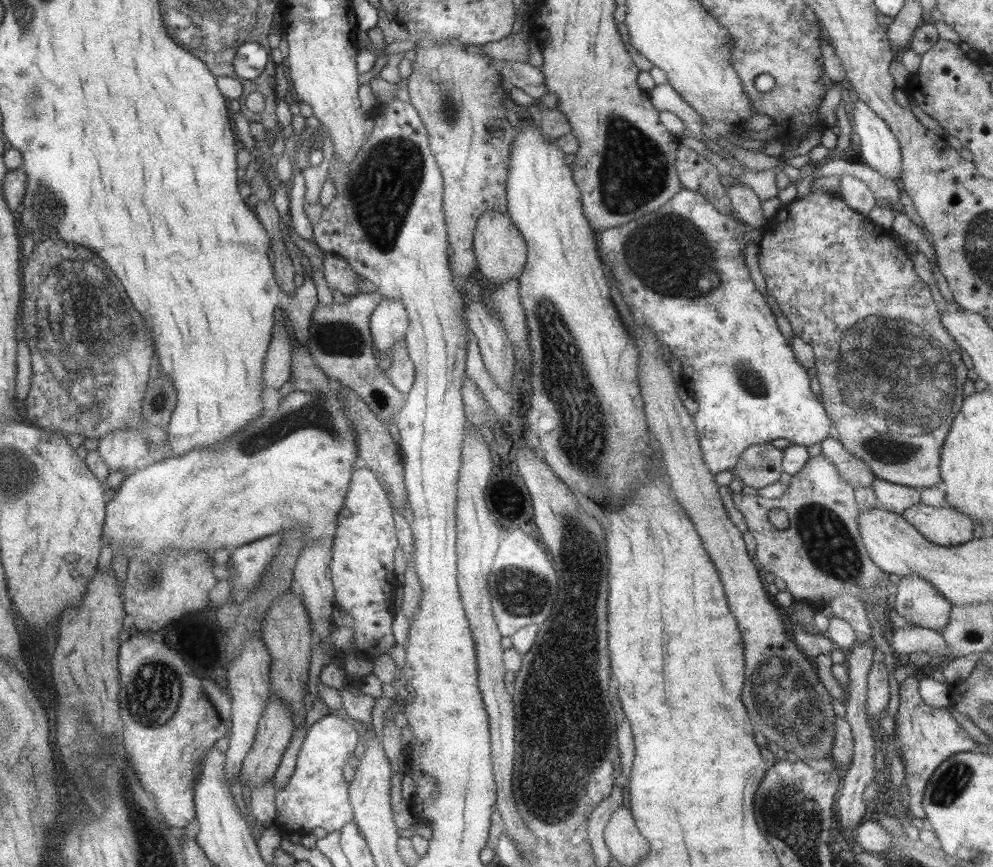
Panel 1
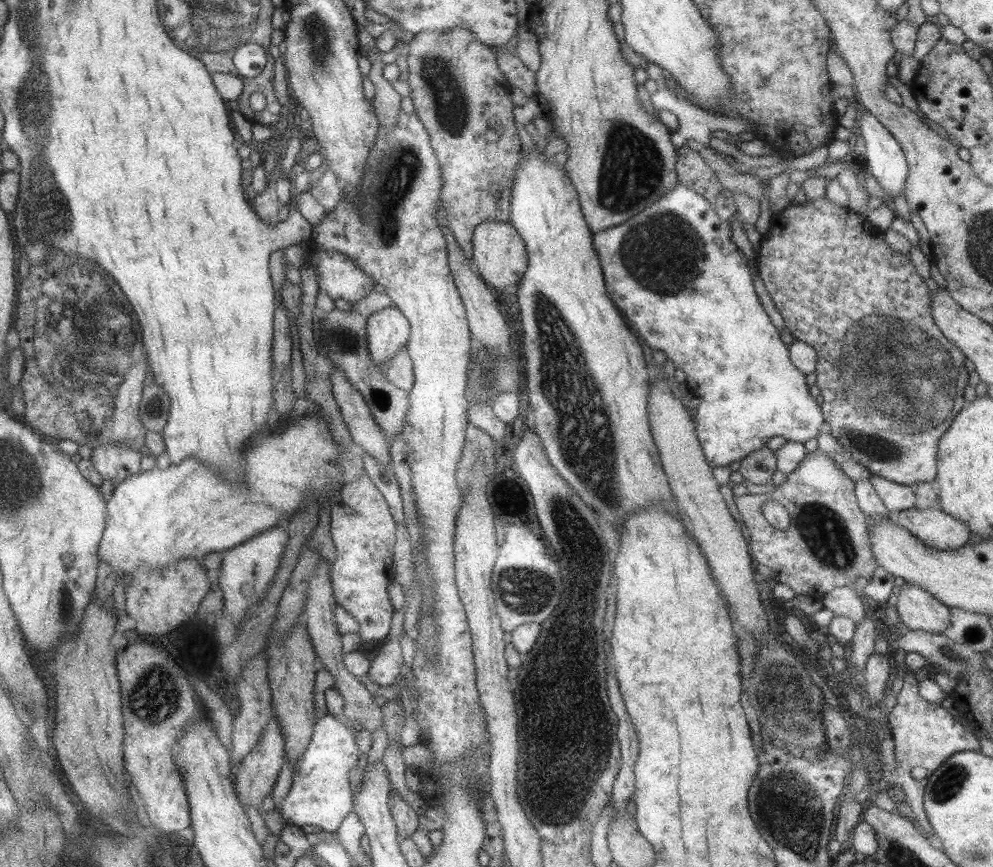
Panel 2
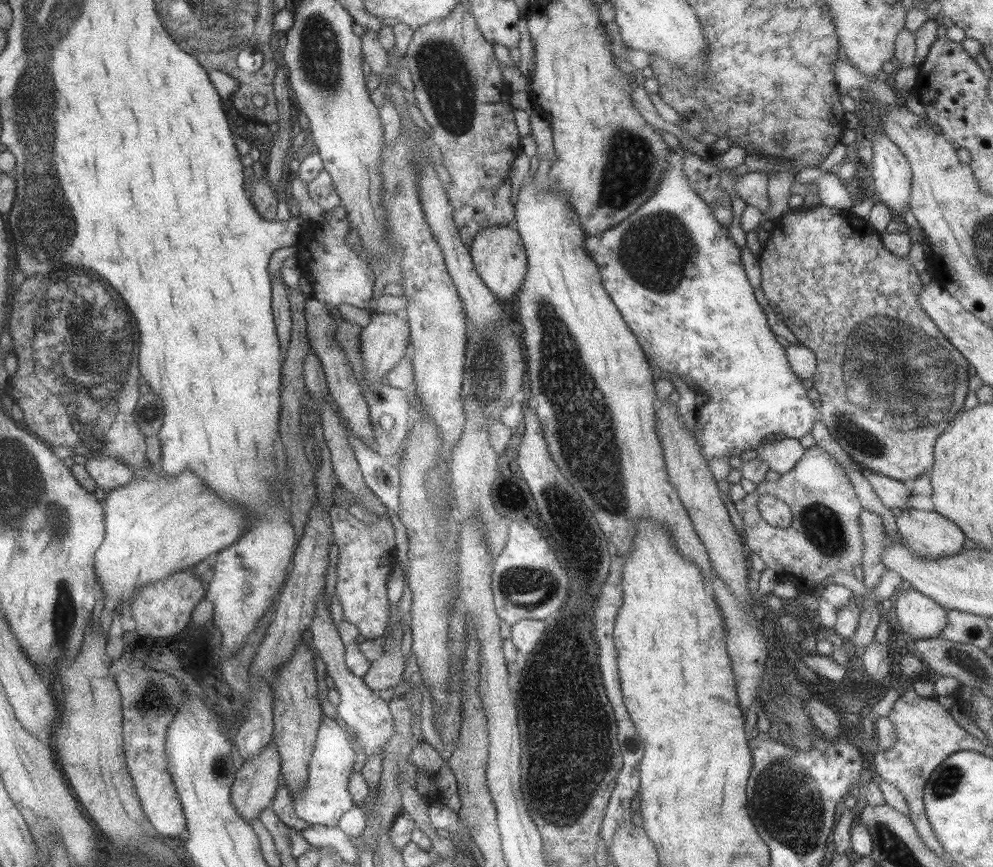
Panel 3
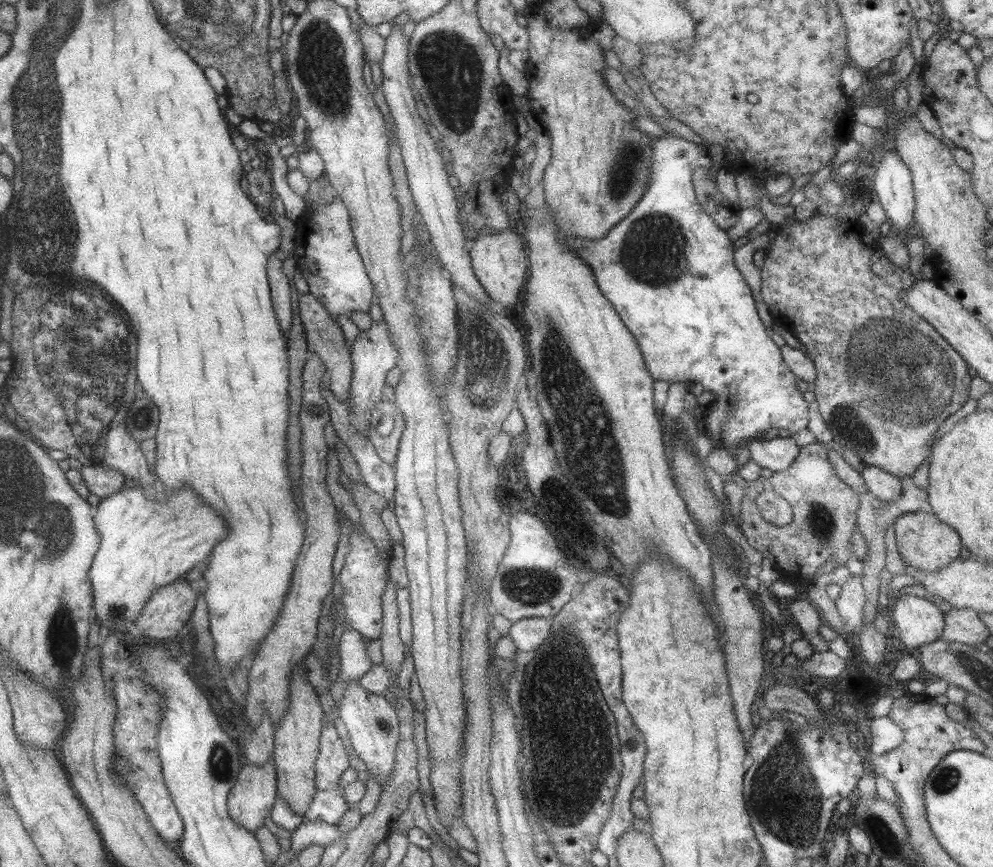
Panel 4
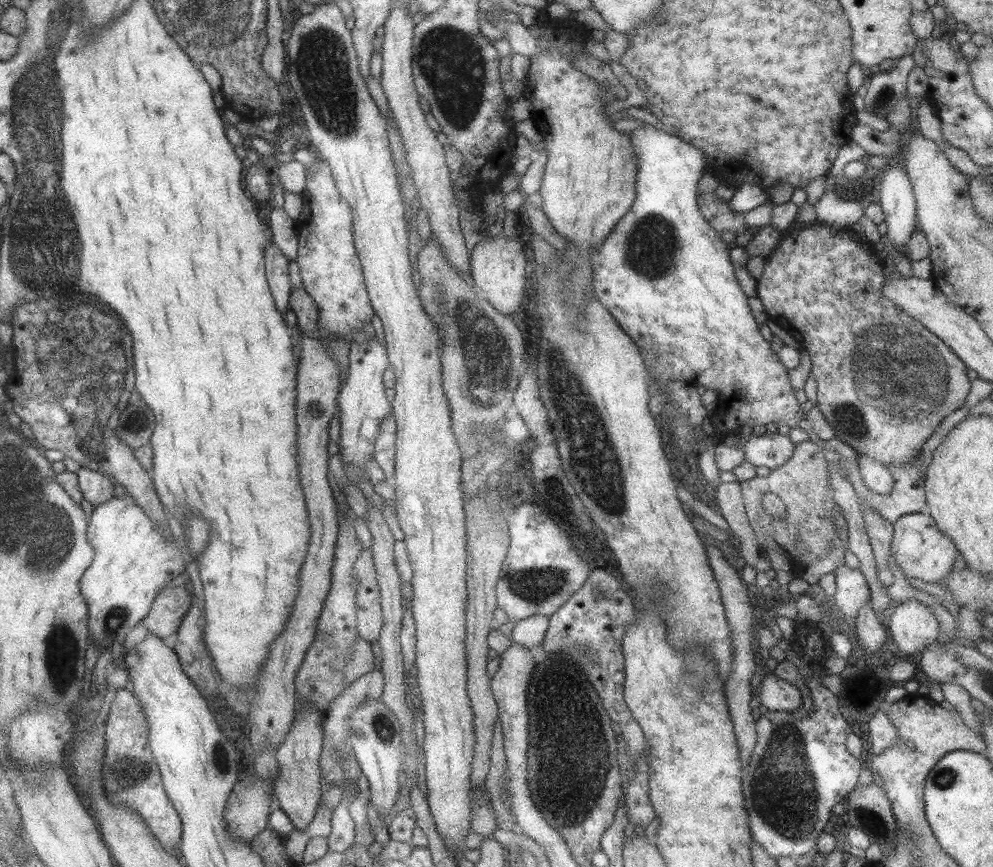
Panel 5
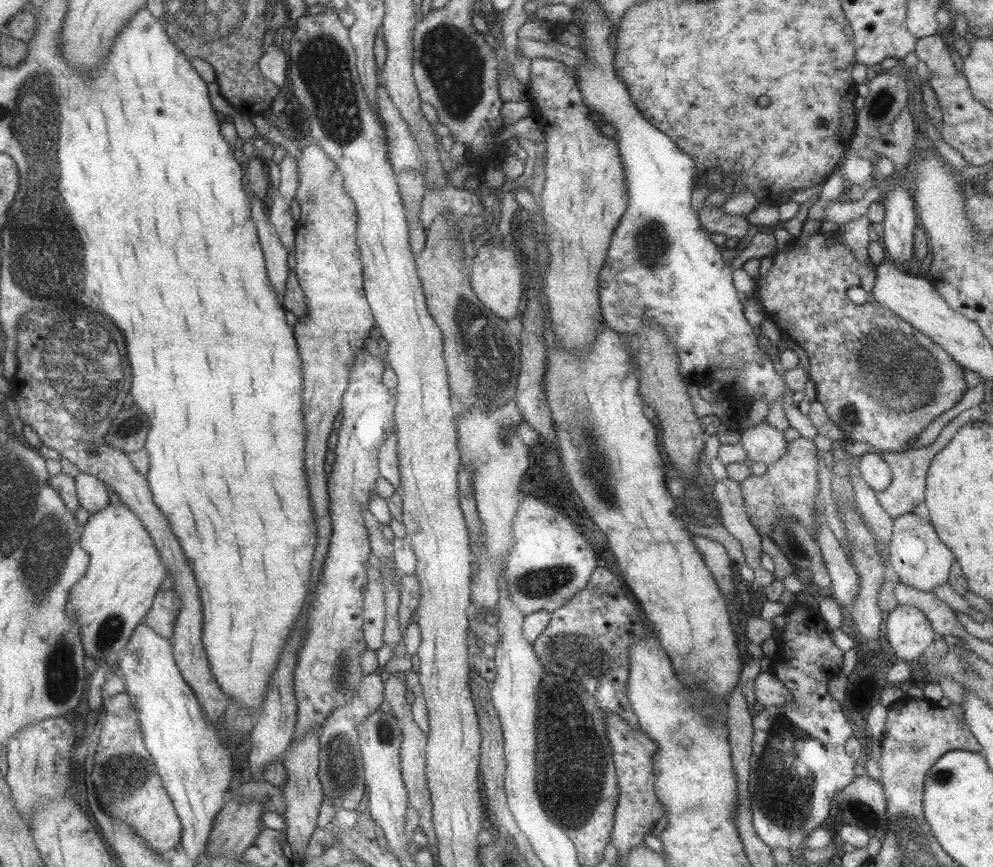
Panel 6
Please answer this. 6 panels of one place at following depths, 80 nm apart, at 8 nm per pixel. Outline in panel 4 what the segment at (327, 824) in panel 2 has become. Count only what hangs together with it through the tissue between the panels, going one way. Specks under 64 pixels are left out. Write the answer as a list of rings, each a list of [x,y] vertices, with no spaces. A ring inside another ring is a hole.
[[[324,723],[319,737],[319,753],[315,759],[314,785],[316,788],[313,800],[306,810],[305,819],[321,819],[327,824],[337,824],[342,814],[351,806],[343,799],[343,790],[338,790],[338,782],[341,773],[348,767],[347,753],[341,743],[341,739],[335,733],[333,724]]]

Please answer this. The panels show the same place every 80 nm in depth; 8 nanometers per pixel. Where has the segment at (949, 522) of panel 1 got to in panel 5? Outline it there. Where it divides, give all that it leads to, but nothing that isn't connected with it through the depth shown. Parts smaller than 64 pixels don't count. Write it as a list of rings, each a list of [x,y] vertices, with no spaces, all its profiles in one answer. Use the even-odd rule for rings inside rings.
[[[919,513],[903,514],[892,524],[893,535],[890,541],[890,552],[895,564],[899,566],[906,578],[916,578],[921,582],[940,582],[952,570],[957,549],[943,537],[931,516]]]

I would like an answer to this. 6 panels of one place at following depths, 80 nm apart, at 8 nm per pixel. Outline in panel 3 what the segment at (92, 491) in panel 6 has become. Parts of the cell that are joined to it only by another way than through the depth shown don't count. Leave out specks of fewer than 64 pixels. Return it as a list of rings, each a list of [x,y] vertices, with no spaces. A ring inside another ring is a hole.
[[[100,454],[93,455],[84,462],[87,475],[91,475],[96,488],[103,489],[106,493],[125,485],[133,477],[133,467],[116,458],[103,458]]]

